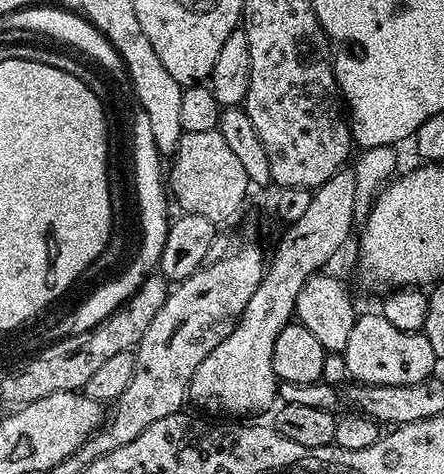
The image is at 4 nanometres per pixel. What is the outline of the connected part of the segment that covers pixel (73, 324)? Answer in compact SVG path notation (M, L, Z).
M134 110L133 115L133 191L137 194L137 207L141 210L141 248L137 251L137 256L125 267L122 275L117 275L114 279L106 278L98 282L92 288L94 290L74 309L70 315L65 315L61 319L62 336L78 335L87 333L99 321L107 318L116 307L126 303L139 289L139 285L148 275L154 274L155 268L161 262L163 245L167 241L171 214L171 199L167 194L167 171L161 162L163 156L155 145L155 136L151 133L151 120L143 110Z

